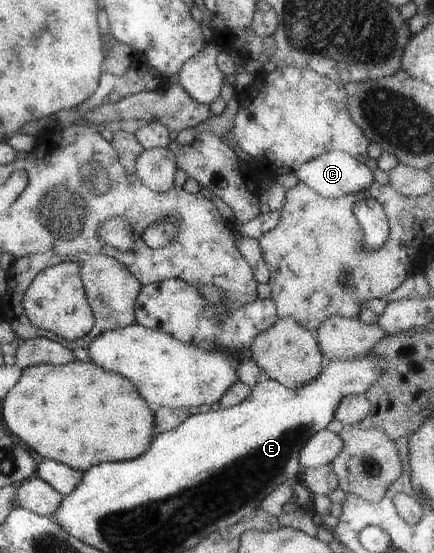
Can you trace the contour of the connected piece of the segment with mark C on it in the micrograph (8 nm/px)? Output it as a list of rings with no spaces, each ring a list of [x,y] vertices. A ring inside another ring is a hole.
[[[336,150],[306,162],[295,178],[325,198],[339,198],[365,190],[374,182],[371,169]]]

